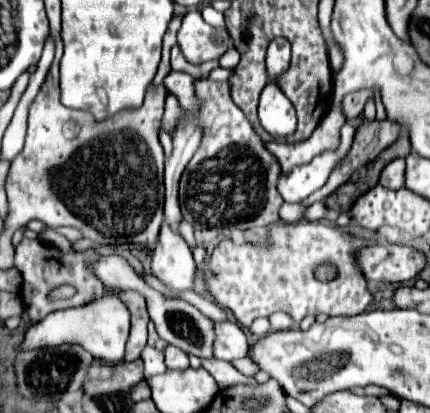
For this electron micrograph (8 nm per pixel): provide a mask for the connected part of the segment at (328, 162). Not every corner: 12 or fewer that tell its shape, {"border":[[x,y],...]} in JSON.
{"border":[[342,128],[336,152],[324,152],[304,166],[280,172],[278,192],[302,202],[322,188],[332,168],[350,150],[355,128]]}

